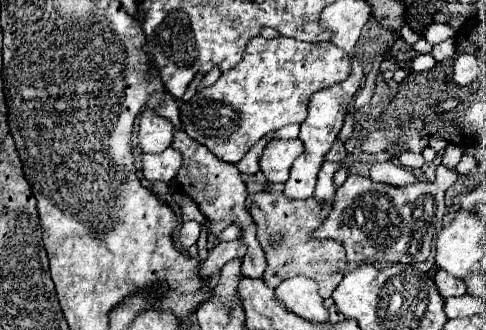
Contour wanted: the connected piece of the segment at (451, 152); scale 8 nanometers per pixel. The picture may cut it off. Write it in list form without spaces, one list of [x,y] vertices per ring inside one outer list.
[[[448,144],[448,148],[444,150],[444,158],[442,158],[442,164],[444,164],[446,168],[454,170],[454,168],[456,168],[456,164],[460,162],[460,158],[462,158],[462,148]]]

